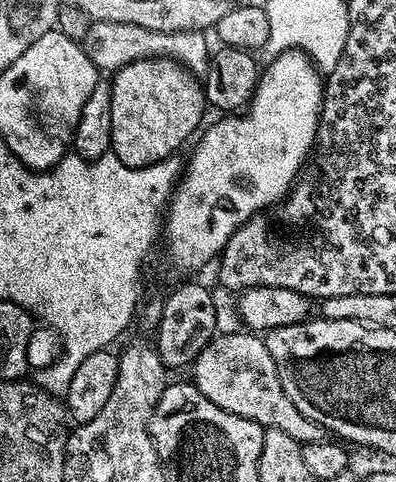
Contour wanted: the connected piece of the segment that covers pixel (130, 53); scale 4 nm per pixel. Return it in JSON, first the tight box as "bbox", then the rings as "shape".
{"bbox":[84,21,212,76],"shape":[[[112,21],[91,22],[84,42],[90,60],[97,65],[99,72],[113,73],[132,61],[169,57],[181,63],[186,70],[196,76],[205,76],[212,47],[206,44],[207,36],[200,31],[180,33],[156,33],[156,29],[144,29],[141,25],[126,25]]]}

